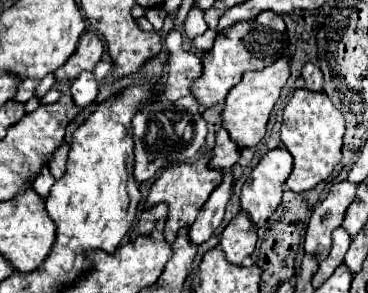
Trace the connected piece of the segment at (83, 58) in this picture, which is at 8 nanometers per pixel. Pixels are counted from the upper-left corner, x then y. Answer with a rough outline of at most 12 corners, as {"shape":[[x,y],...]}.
{"shape":[[94,31],[80,37],[74,55],[56,71],[56,79],[76,79],[94,71],[104,43]]}

